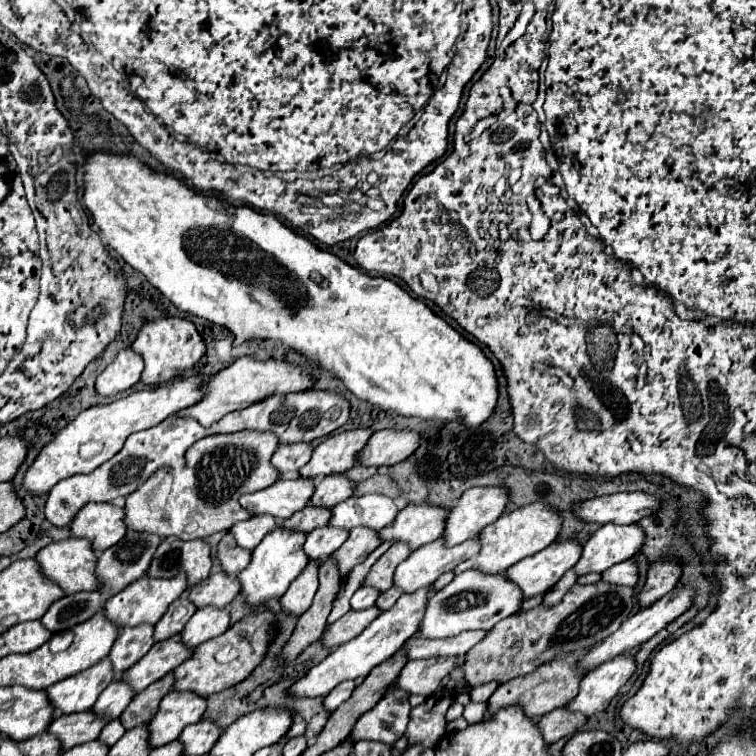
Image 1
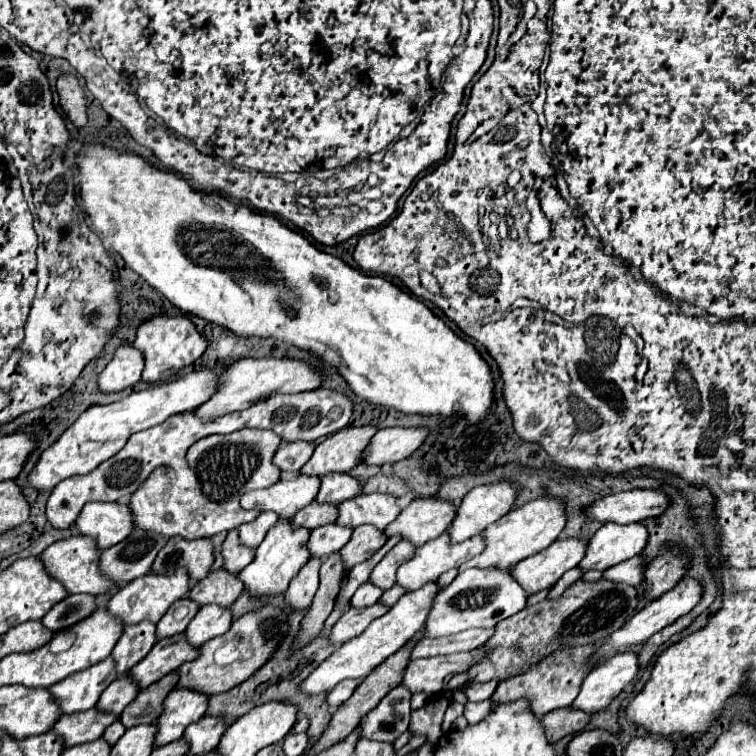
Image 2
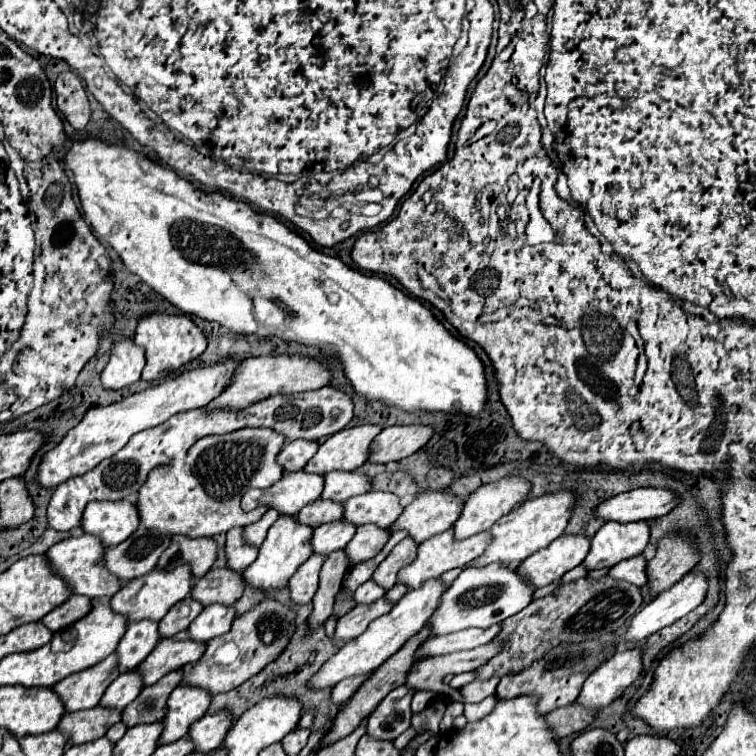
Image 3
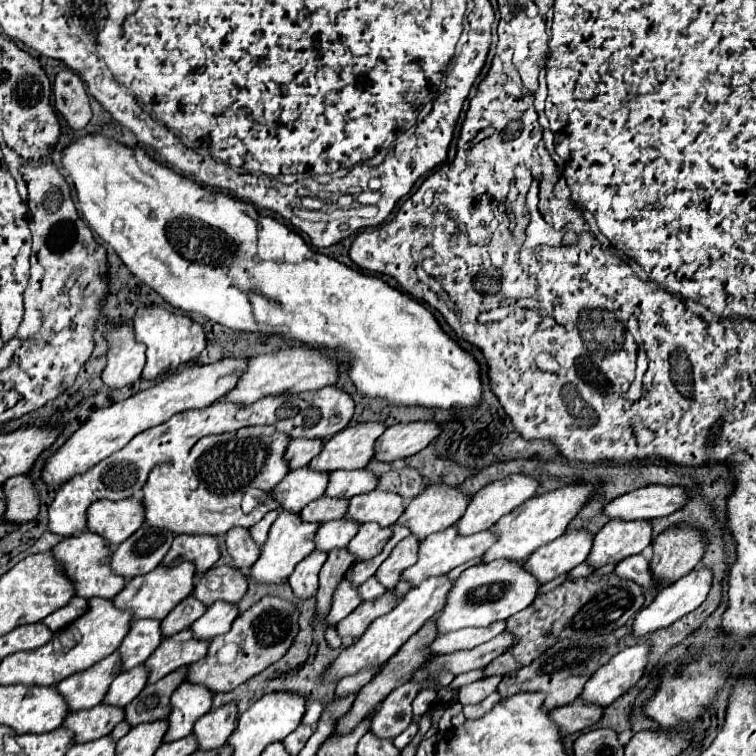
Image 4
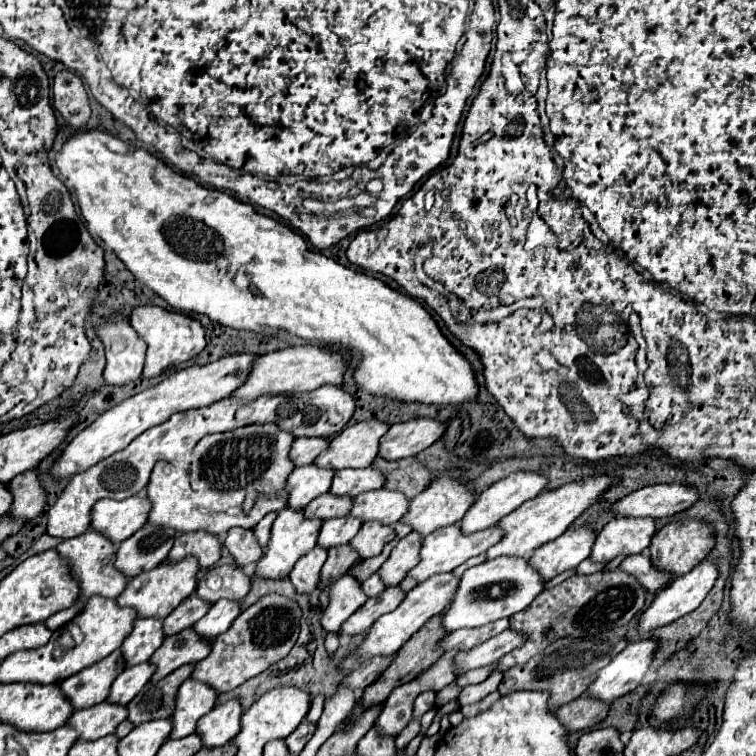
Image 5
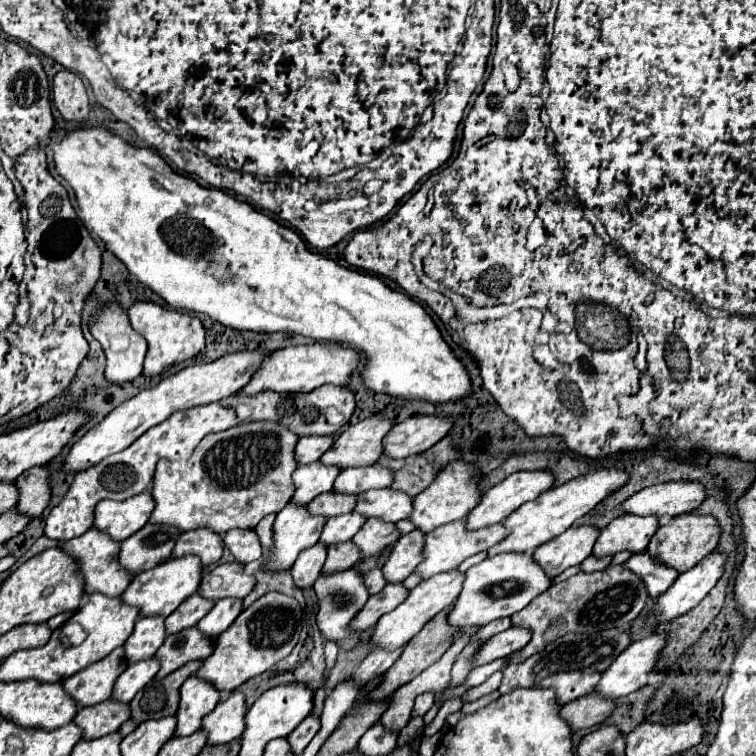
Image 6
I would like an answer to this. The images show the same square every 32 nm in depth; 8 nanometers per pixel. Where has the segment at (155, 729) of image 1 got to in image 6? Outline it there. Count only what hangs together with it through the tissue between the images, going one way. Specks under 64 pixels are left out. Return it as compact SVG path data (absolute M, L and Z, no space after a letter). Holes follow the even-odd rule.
M192 674L180 688L180 708L176 712L178 728L176 736L190 736L202 728L202 718L214 710L220 700L220 692L210 686L210 682L202 682L196 674Z

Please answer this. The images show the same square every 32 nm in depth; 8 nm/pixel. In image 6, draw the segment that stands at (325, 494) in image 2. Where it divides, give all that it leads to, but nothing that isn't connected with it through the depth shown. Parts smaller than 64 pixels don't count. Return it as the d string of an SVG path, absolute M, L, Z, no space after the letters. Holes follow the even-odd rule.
M380 464L364 468L344 468L334 482L334 490L342 494L362 494L372 488L392 486L392 470Z

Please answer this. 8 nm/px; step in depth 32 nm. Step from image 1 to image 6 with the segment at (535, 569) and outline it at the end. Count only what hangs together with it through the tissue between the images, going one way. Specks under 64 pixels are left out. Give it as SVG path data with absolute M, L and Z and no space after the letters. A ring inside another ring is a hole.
M592 524L570 526L570 530L558 534L558 538L544 542L534 552L534 562L540 564L548 576L558 576L566 568L578 566L592 554L598 534L600 528Z

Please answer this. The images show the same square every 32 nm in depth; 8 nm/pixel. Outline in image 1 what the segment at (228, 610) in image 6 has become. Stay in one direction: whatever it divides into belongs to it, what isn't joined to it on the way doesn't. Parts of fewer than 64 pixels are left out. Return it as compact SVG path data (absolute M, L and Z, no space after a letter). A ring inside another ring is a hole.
M216 606L200 608L190 618L186 628L182 630L182 642L190 648L196 648L206 640L224 634L228 628L230 628L228 610L222 610L222 608L216 608Z

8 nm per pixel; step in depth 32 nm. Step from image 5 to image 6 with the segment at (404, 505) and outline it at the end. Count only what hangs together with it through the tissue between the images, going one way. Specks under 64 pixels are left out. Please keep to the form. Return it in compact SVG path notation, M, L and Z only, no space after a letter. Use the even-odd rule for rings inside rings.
M394 488L366 490L358 496L358 504L354 512L364 514L366 518L382 518L386 522L400 522L412 512L412 498Z

